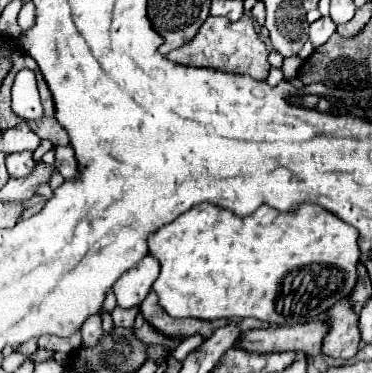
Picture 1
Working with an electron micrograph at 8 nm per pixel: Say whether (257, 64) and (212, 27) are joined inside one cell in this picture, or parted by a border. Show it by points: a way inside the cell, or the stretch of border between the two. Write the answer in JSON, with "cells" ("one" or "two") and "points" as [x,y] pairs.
{"cells":"one","points":[[242,38]]}

